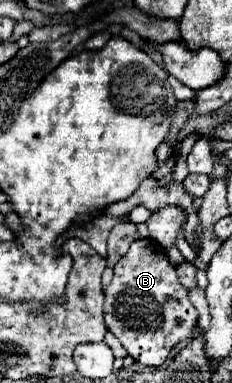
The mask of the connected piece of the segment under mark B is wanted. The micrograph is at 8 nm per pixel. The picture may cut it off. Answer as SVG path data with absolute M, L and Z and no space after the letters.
M148 238L132 242L128 254L116 262L114 278L106 288L104 316L108 330L122 342L128 354L144 366L164 364L170 348L188 338L198 320L188 290L178 282L176 268L168 262L166 250Z

